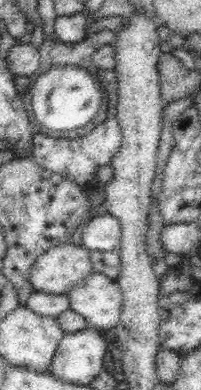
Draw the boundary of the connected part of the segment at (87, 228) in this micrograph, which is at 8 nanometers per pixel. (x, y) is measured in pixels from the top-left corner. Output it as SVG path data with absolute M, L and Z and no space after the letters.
M109 212L91 216L84 225L82 242L89 251L115 251L121 242L121 223Z

